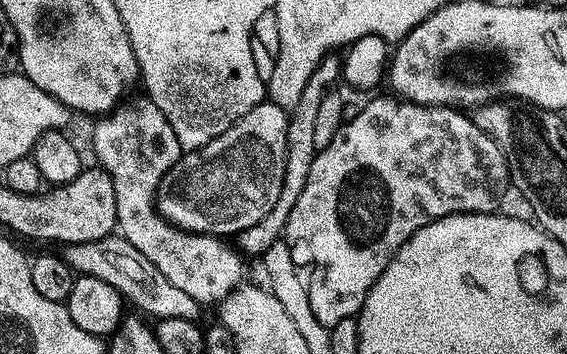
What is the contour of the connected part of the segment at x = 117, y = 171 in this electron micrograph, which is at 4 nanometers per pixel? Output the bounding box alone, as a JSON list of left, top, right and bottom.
[94,95,245,307]

